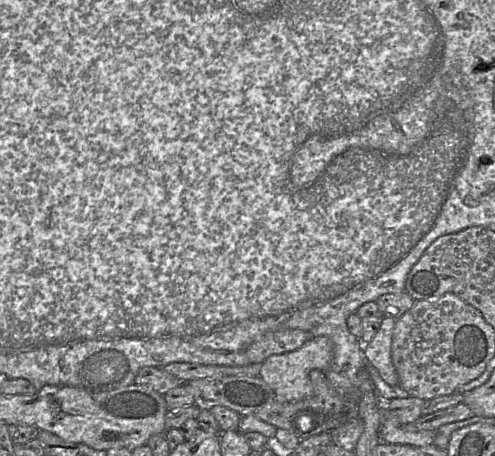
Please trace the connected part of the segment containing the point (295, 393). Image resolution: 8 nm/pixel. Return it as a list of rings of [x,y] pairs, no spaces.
[[[326,336],[313,337],[299,349],[269,356],[261,365],[259,377],[275,392],[279,399],[285,402],[297,402],[311,396],[313,387],[310,372],[320,370],[325,372],[333,359],[333,343]]]

